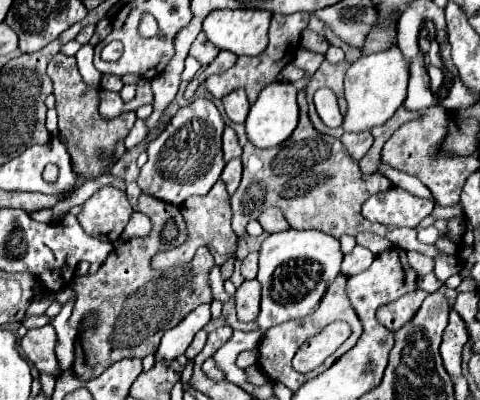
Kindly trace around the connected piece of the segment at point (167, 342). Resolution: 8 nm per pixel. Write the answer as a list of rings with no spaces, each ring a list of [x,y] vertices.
[[[201,304],[197,306],[193,312],[189,312],[175,328],[171,328],[163,338],[161,338],[161,346],[157,350],[159,358],[163,358],[165,362],[175,360],[177,356],[185,354],[185,350],[189,348],[189,344],[193,342],[193,336],[211,320],[211,312],[209,312],[209,304]]]

